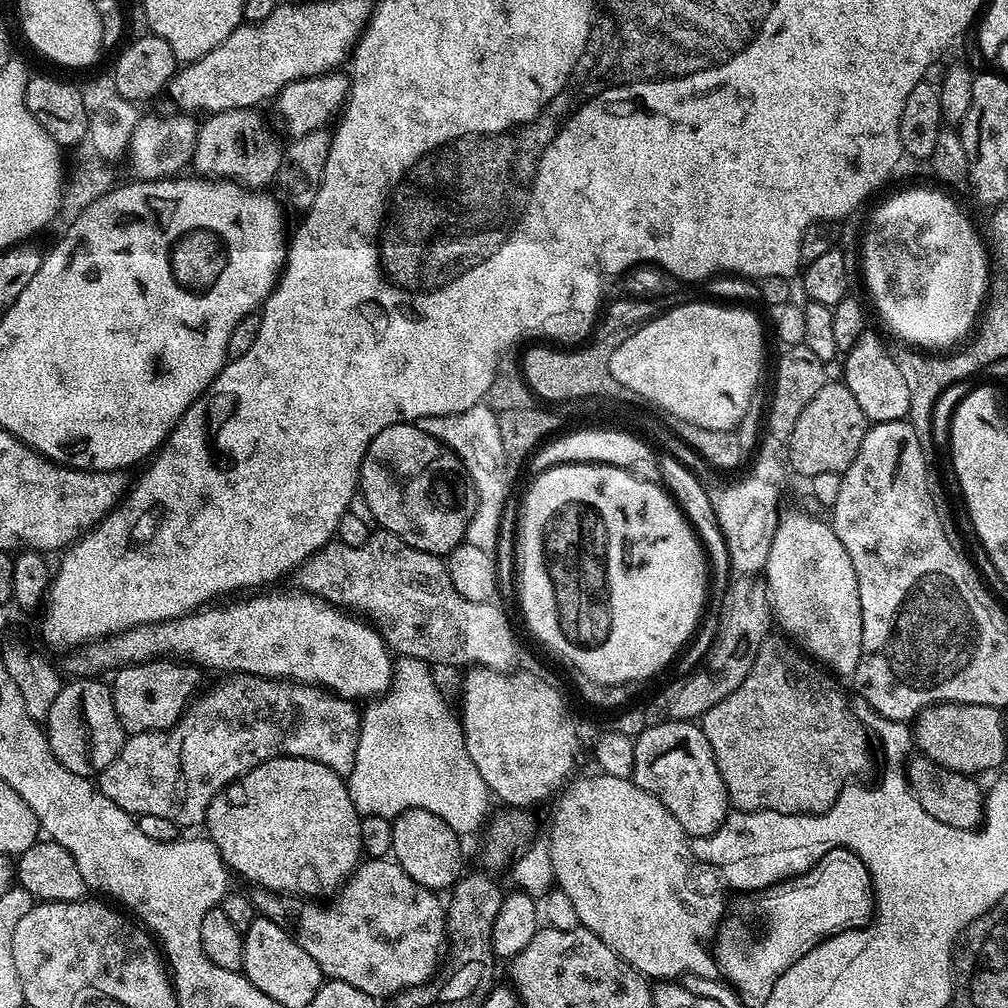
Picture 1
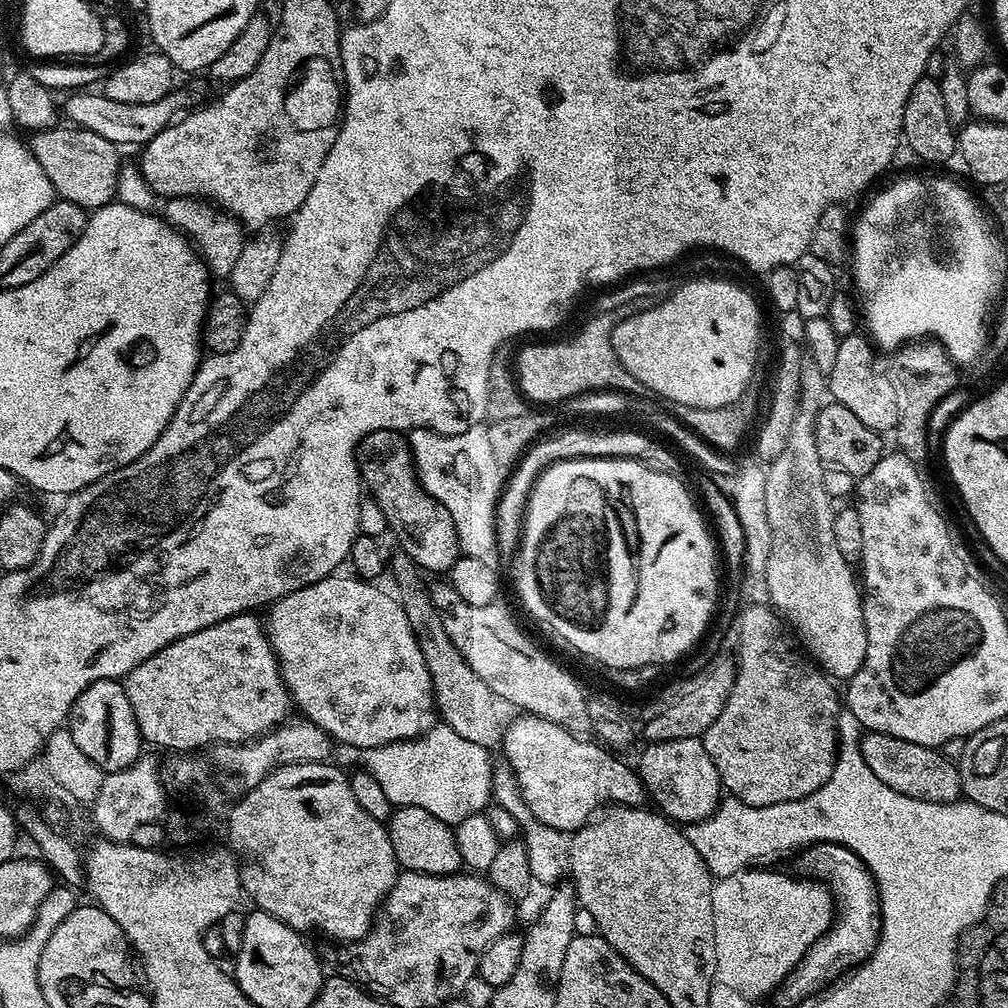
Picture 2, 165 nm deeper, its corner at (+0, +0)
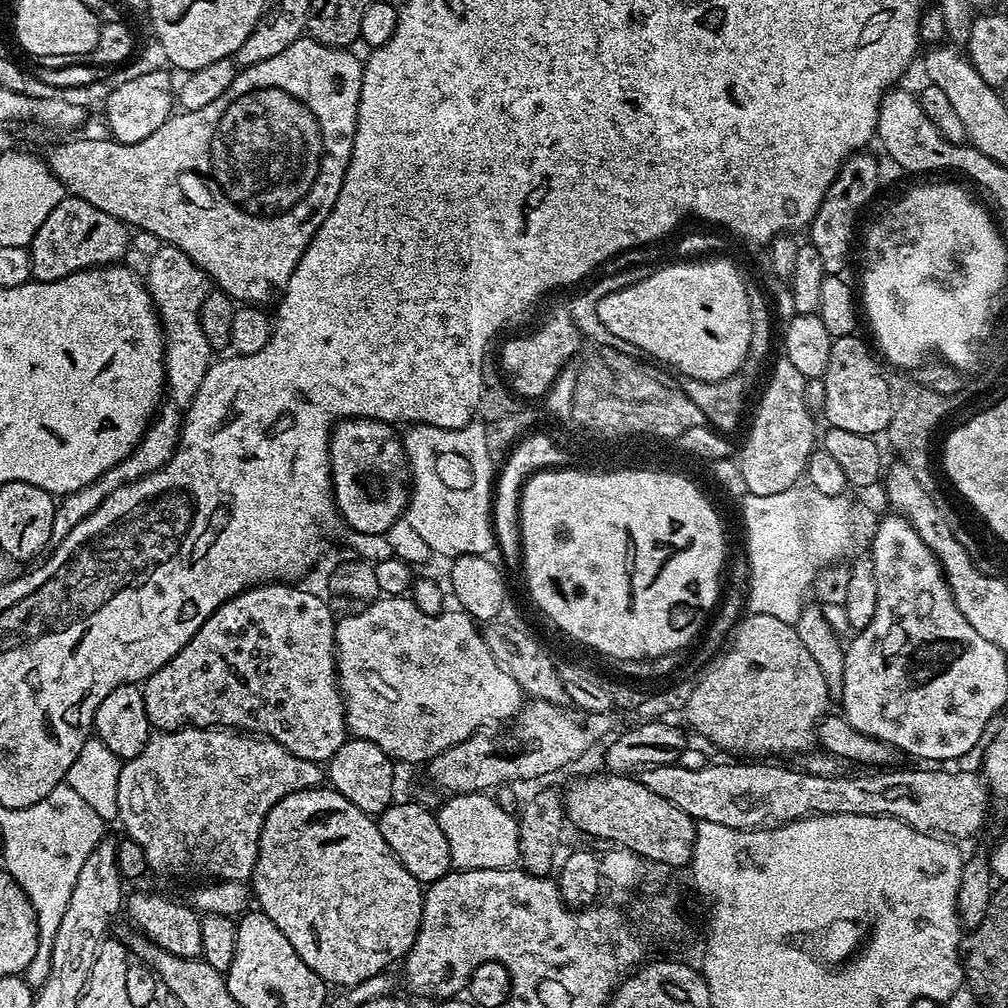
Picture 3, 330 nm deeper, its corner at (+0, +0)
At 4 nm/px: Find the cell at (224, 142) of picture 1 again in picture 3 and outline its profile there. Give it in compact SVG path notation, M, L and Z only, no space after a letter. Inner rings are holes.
M161 243L158 254L147 257L148 276L146 272L146 283L148 285L148 295L152 298L152 306L160 318L160 326L164 330L164 379L166 381L166 395L155 416L152 417L148 429L145 430L143 438L138 442L138 446L118 466L106 470L90 486L82 490L72 492L69 496L63 497L57 503L54 514L53 537L57 541L66 538L70 530L82 522L82 518L90 515L109 494L118 486L129 484L132 480L141 480L146 474L157 472L161 466L176 453L176 447L180 445L180 431L184 425L184 414L187 412L194 394L198 394L198 386L202 386L202 378L208 373L208 368L214 363L214 349L212 343L202 334L202 322L200 321L200 311L202 302L207 298L210 291L210 278L203 272L195 262L182 250L178 250L173 244Z

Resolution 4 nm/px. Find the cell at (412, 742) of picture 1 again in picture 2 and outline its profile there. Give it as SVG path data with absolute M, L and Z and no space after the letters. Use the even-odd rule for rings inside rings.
M443 724L433 725L428 732L413 740L396 740L394 743L386 743L380 747L360 748L340 744L335 749L334 758L341 767L359 766L373 774L381 783L382 790L385 791L386 798L390 799L393 807L420 806L440 821L453 826L460 824L465 818L483 813L491 801L492 756L489 749L471 742L467 737L461 737Z

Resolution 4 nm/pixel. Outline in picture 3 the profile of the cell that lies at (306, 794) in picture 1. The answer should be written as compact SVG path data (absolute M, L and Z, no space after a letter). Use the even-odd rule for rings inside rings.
M331 786L300 788L297 792L286 794L286 798L279 800L266 814L260 831L256 868L250 877L250 892L255 903L256 900L260 903L257 904L259 911L264 912L266 918L270 918L270 922L274 922L274 926L278 926L278 930L282 930L282 934L286 934L286 942L290 942L290 946L294 946L294 950L298 950L298 958L302 958L302 962L306 962L306 966L310 966L310 970L314 970L314 974L321 976L325 985L328 986L333 986L332 984L355 986L366 978L381 975L395 960L396 963L401 961L412 948L412 943L416 941L416 934L420 929L420 919L424 913L422 885L414 878L414 874L410 874L406 870L406 866L402 866L402 862L398 862L394 850L390 850L390 846L386 846L386 838L382 838L379 823L362 810L358 810L358 806L354 806L354 802L342 798L342 794L338 794L338 790L334 790Z

